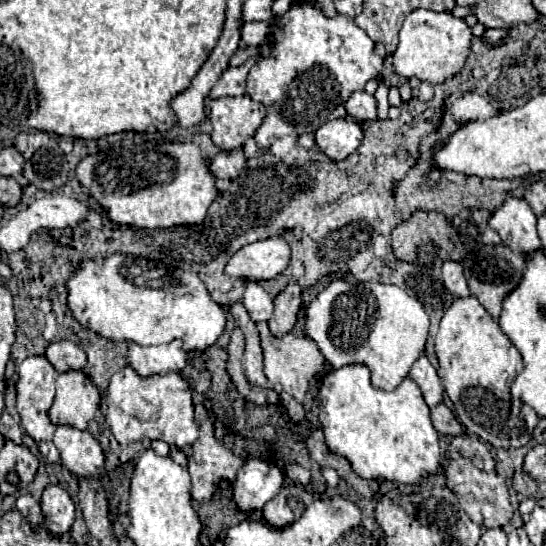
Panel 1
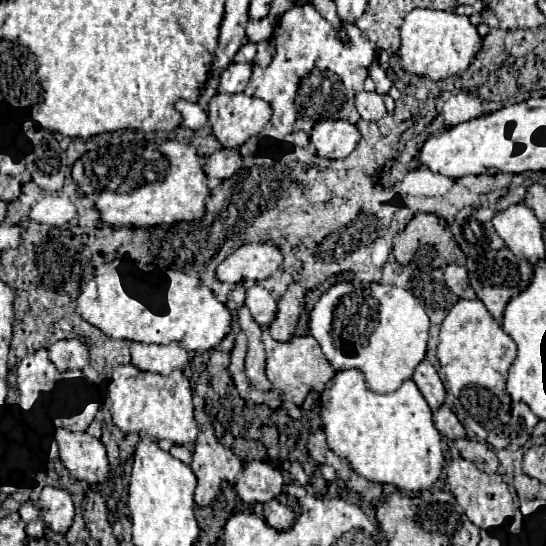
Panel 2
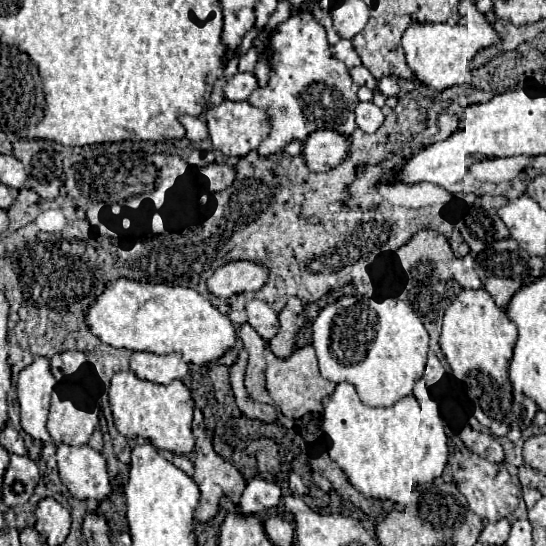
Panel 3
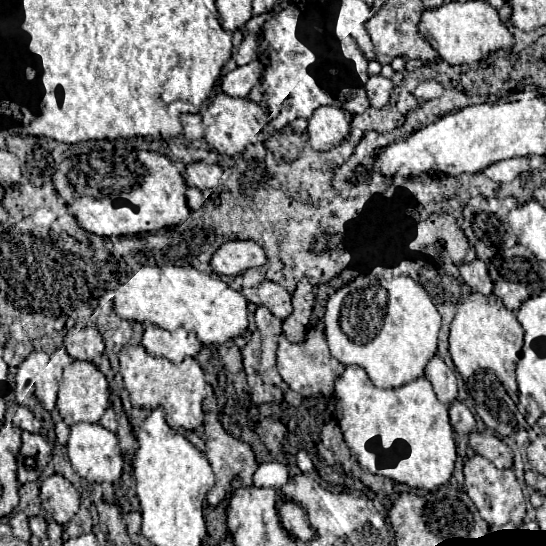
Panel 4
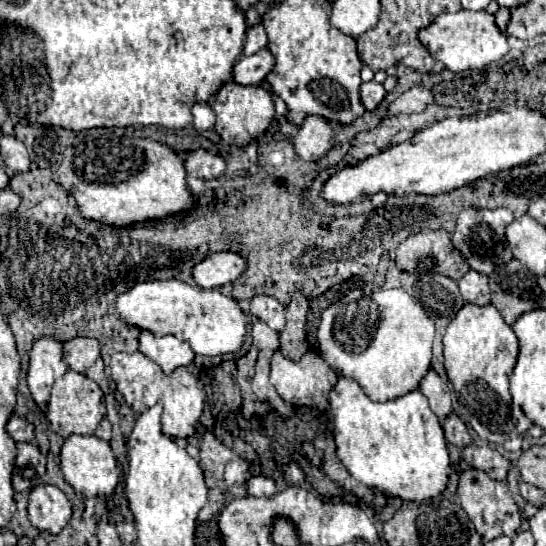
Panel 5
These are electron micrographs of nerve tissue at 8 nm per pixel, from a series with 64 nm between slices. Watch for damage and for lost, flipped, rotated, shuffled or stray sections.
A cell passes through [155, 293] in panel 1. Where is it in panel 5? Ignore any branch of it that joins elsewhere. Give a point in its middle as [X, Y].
[213, 325]

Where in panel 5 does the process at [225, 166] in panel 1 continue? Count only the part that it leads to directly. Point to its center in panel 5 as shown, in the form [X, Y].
[200, 164]

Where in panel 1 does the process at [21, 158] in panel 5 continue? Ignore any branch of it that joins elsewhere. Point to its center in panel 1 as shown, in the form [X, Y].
[10, 163]

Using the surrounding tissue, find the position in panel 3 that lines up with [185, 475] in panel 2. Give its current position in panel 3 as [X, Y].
[183, 487]

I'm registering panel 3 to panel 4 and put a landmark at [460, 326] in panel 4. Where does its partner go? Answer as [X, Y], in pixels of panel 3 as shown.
[454, 324]

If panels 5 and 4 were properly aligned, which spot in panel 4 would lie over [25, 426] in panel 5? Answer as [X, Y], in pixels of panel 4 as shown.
[33, 416]

